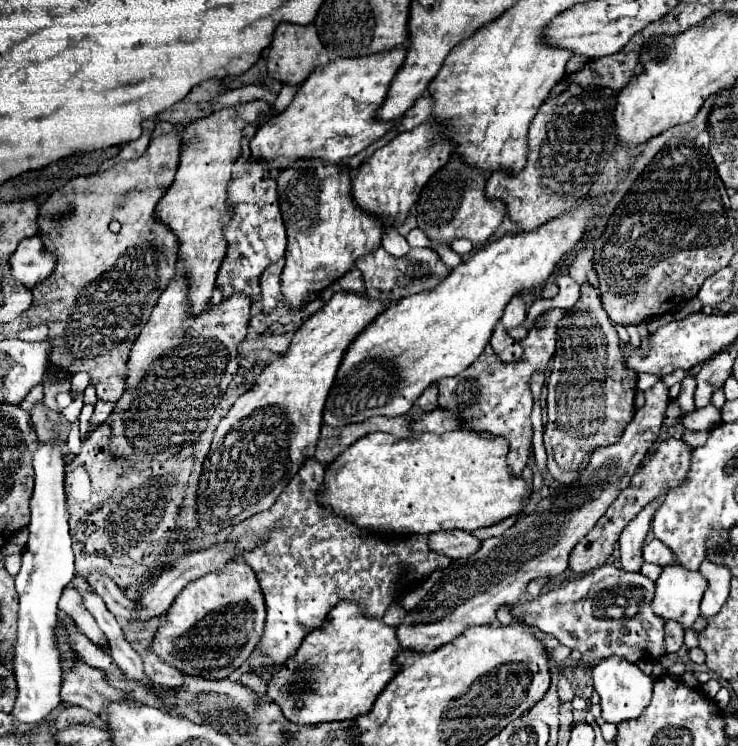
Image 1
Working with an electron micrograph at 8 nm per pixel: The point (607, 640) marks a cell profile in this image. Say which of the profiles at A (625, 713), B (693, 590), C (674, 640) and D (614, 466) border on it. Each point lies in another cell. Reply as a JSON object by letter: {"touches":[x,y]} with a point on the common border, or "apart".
{"A":{"touches":[618,657]},"B":{"touches":[652,606]},"C":{"touches":[663,638]},"D":{"touches":[512,602]}}

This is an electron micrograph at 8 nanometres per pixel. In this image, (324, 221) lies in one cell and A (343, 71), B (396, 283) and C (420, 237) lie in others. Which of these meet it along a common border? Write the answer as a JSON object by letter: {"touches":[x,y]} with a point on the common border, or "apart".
{"A":{"touches":[311,158]},"B":{"touches":[366,255]},"C":"apart"}

